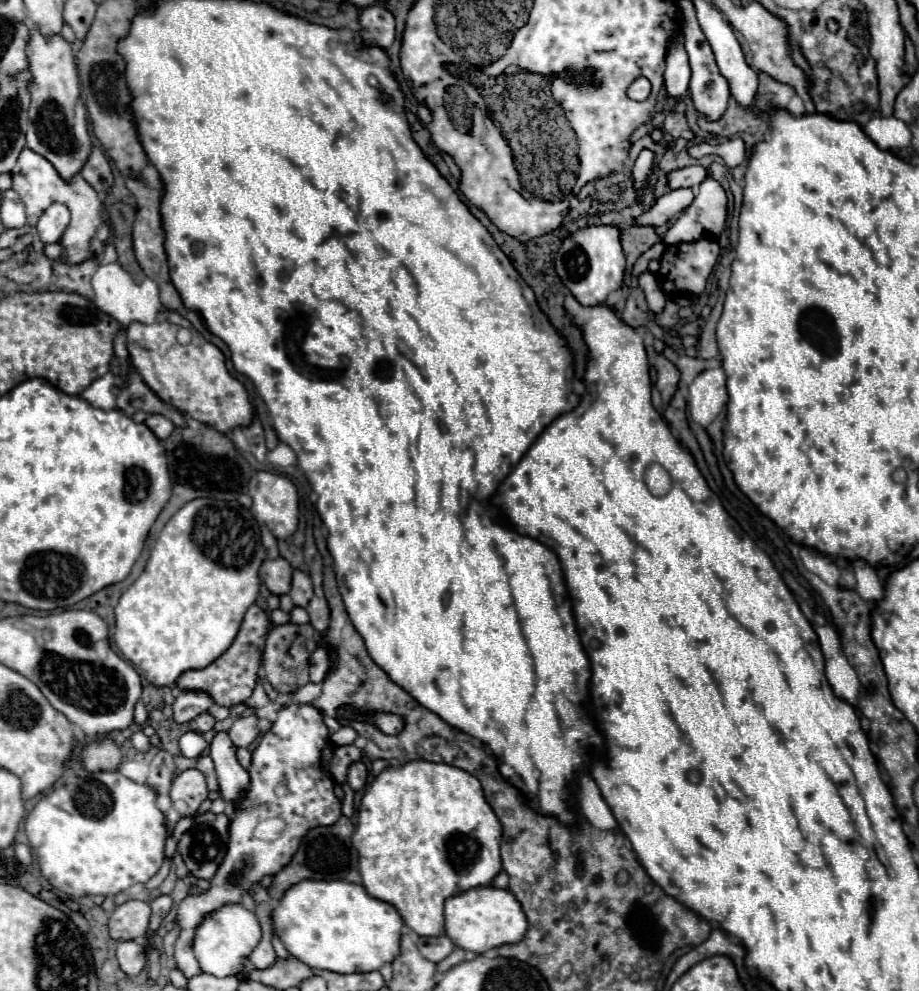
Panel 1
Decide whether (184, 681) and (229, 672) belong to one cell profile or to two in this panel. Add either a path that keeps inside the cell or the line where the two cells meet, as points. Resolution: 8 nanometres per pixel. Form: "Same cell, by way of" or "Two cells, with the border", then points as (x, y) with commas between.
Same cell, by way of (207, 676)

